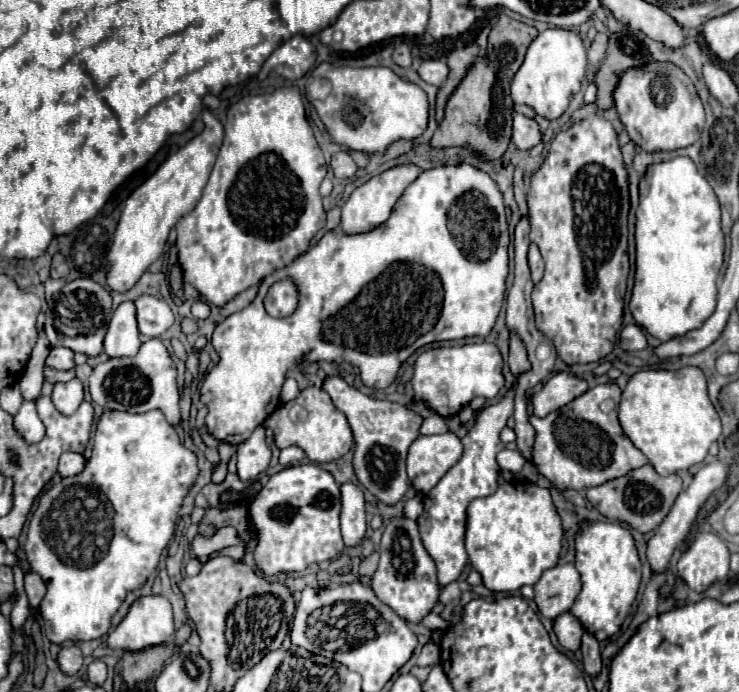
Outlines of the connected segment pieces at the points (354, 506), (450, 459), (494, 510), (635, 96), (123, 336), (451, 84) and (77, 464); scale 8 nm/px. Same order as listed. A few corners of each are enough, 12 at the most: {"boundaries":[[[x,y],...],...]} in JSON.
{"boundaries":[[[342,484],[342,538],[348,548],[366,536],[364,494]],[[454,432],[420,436],[408,476],[428,494],[462,458]],[[504,482],[468,508],[484,586],[516,592],[554,568],[550,490]],[[668,62],[620,76],[614,102],[644,152],[700,138],[704,106]],[[122,302],[104,338],[108,356],[136,356],[136,306]],[[476,46],[454,50],[446,60],[450,76],[436,98],[436,120],[476,56]],[[78,452],[60,456],[58,474],[74,476],[84,468],[86,458]]]}

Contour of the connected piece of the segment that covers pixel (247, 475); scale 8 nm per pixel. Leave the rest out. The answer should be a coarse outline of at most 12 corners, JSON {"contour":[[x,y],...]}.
{"contour":[[264,426],[238,446],[238,476],[252,480],[270,464]]}

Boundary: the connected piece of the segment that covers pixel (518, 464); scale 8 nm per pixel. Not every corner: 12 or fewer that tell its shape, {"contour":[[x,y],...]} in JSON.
{"contour":[[504,448],[498,454],[502,470],[518,474],[526,464],[520,450]]}

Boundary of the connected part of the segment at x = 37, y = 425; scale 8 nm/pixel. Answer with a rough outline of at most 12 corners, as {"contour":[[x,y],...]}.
{"contour":[[22,402],[16,430],[44,430],[34,402]]}

